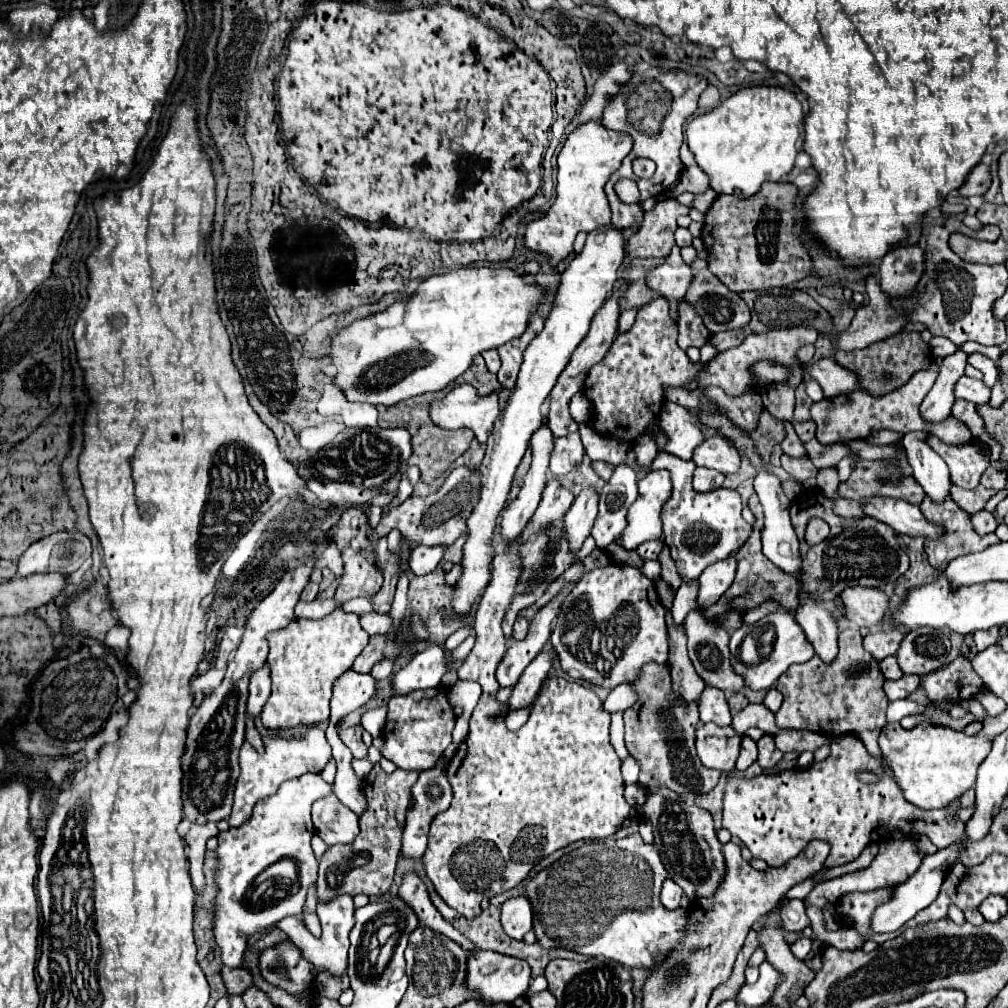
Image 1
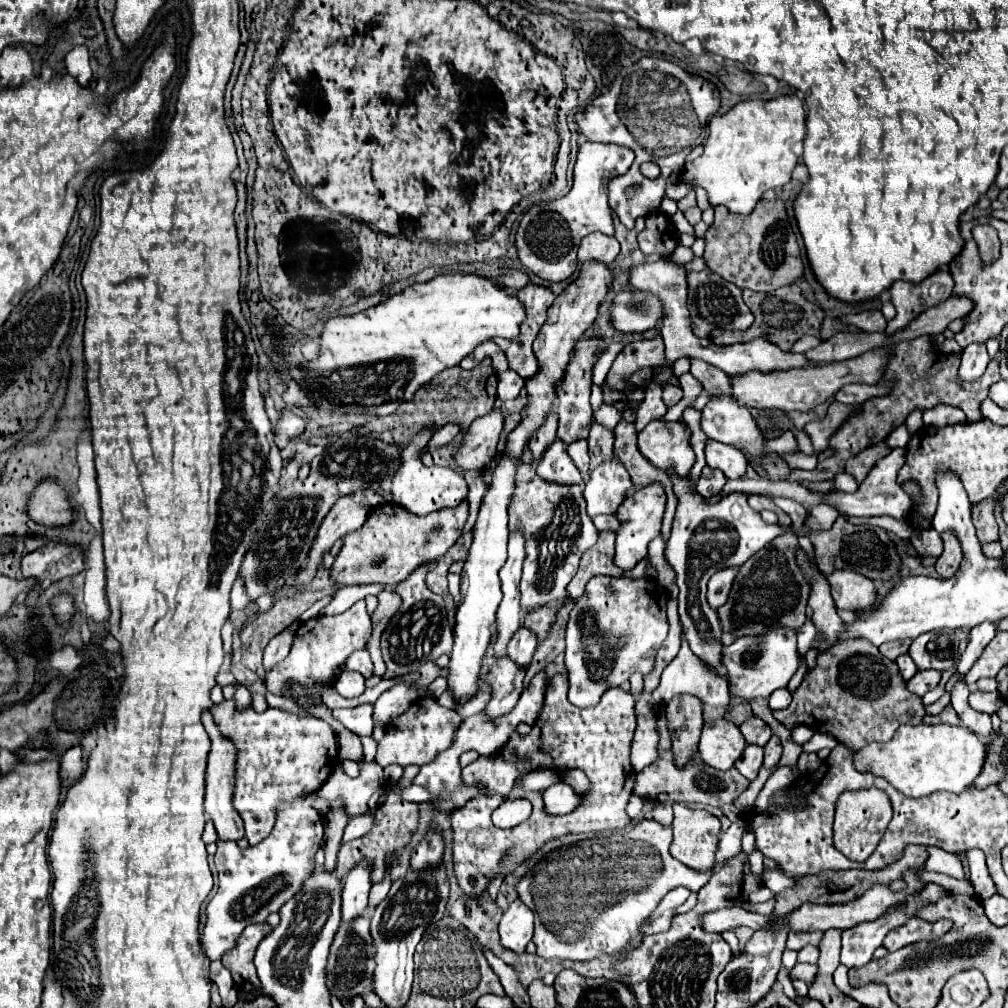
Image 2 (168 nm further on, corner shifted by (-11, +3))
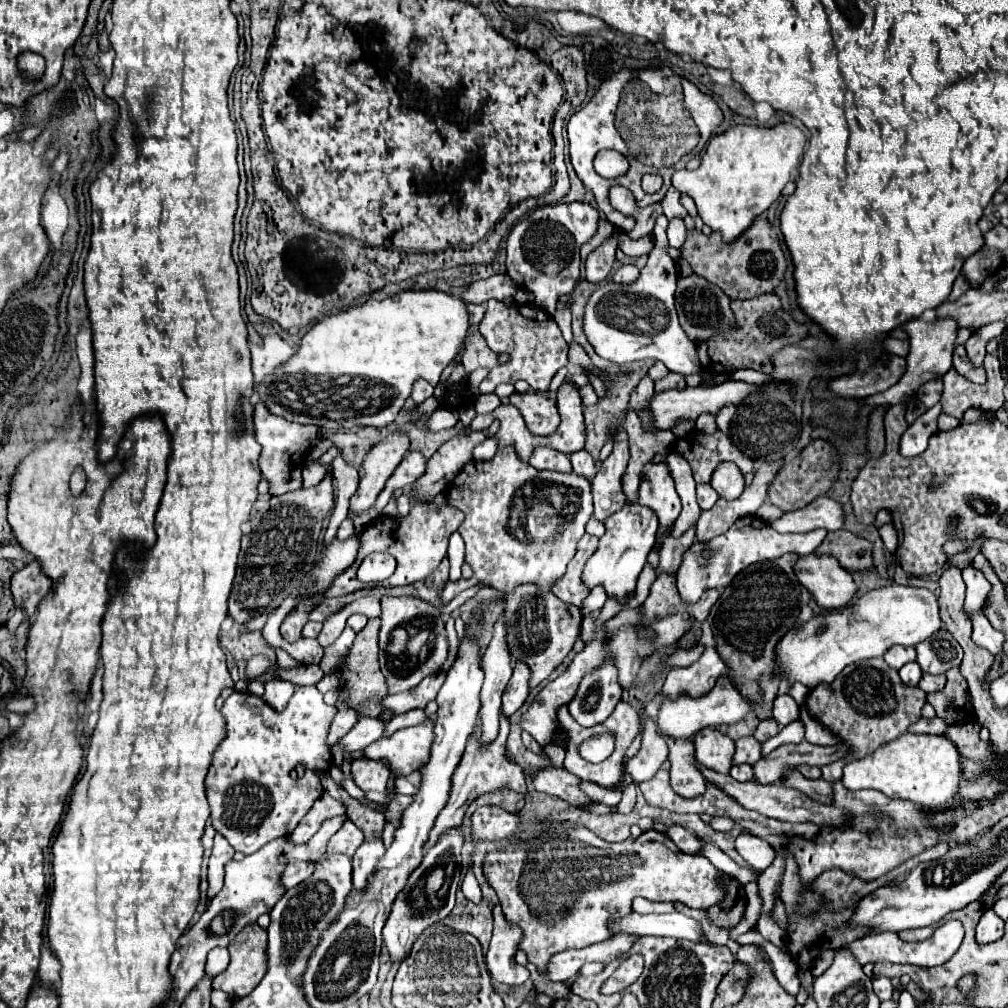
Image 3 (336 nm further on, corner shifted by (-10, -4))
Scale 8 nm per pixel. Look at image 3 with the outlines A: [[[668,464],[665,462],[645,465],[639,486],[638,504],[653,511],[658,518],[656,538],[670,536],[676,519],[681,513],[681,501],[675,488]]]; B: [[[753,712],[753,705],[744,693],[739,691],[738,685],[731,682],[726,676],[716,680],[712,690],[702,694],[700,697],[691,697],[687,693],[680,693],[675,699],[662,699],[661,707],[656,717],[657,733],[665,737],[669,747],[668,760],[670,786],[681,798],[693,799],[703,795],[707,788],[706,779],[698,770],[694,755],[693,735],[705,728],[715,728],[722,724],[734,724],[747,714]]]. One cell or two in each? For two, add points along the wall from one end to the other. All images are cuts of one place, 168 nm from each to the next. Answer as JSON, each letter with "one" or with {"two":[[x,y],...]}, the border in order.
{"A":"one","B":{"two":[[665,738],[679,738],[692,738]]}}

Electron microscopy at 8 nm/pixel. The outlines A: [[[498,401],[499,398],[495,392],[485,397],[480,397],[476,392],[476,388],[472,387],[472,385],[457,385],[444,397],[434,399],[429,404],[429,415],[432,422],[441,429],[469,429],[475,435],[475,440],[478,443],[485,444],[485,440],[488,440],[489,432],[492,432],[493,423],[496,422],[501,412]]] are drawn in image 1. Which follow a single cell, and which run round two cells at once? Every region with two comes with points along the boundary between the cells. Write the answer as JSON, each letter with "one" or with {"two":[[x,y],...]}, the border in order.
{"A":"one"}

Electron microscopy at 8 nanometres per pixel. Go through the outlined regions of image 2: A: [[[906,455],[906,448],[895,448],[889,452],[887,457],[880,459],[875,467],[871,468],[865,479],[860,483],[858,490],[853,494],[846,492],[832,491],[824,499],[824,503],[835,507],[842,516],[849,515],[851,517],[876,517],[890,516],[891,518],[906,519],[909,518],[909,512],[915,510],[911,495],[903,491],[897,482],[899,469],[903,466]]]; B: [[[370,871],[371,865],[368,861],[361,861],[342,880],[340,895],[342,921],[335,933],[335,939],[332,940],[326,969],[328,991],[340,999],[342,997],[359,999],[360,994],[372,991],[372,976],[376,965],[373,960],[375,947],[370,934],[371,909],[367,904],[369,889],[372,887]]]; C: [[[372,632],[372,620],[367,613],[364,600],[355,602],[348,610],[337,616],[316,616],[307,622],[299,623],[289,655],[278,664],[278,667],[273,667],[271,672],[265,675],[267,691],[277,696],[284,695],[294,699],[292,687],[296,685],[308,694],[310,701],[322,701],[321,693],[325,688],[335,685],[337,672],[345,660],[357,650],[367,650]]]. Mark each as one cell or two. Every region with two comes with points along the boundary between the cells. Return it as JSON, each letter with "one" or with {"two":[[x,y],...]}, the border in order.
{"A":"one","B":{"two":[[368,916],[356,916],[348,921],[341,921]]},"C":"one"}

